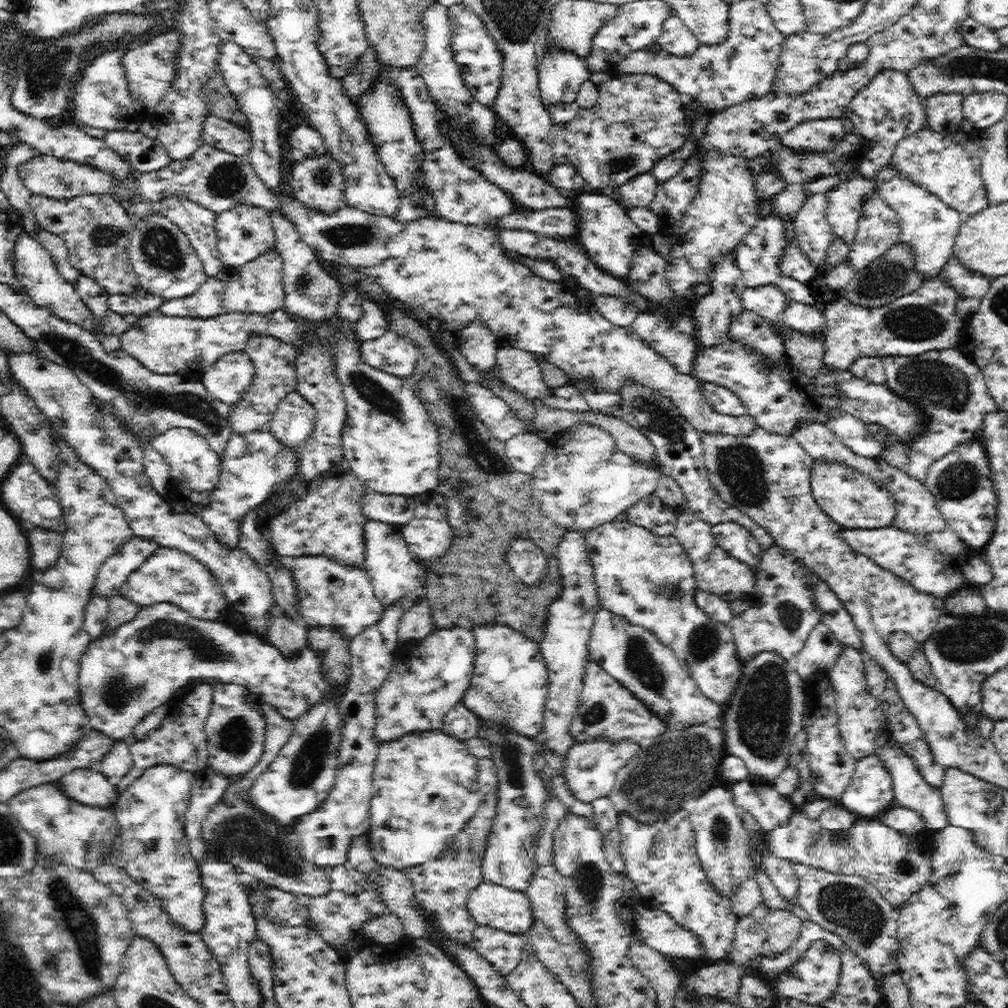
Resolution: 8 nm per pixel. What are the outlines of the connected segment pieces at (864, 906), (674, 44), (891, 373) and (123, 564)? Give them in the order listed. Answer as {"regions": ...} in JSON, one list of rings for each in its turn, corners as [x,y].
{"regions":[[[[793,864],[793,867],[799,880],[797,904],[808,914],[808,921],[840,936],[850,951],[862,961],[880,989],[884,988],[889,976],[901,974],[898,962],[898,910],[884,898],[876,886],[861,876],[834,874],[801,864]]],[[[676,15],[671,16],[664,25],[663,34],[657,43],[669,55],[678,58],[691,57],[702,46],[694,35]]],[[[958,346],[921,356],[886,357],[884,362],[886,385],[920,414],[920,430],[906,444],[910,461],[904,469],[916,480],[922,482],[932,462],[958,442],[977,437],[984,428],[985,418],[1000,411],[989,393],[984,371]]],[[[136,535],[128,539],[102,565],[94,591],[104,594],[117,593],[122,582],[162,547],[163,544],[156,542],[153,537]]]]}

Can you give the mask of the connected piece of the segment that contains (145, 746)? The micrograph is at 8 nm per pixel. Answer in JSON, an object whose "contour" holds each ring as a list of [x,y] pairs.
{"contour":[[[198,684],[193,691],[187,693],[177,703],[175,709],[168,713],[163,719],[160,727],[151,731],[148,735],[136,738],[134,744],[130,744],[130,751],[135,760],[135,766],[130,770],[128,776],[117,781],[118,789],[126,789],[134,780],[137,780],[150,768],[154,766],[176,766],[178,769],[186,770],[196,774],[198,771],[208,767],[209,744],[205,730],[205,720],[210,715],[213,696],[213,685]]]}

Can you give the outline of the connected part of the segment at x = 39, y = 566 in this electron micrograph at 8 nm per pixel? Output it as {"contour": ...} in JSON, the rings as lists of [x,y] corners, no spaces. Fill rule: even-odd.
{"contour":[[[38,528],[38,530],[32,530],[28,536],[32,546],[32,566],[36,570],[48,570],[56,566],[62,554],[64,535],[56,531],[44,532]]]}

